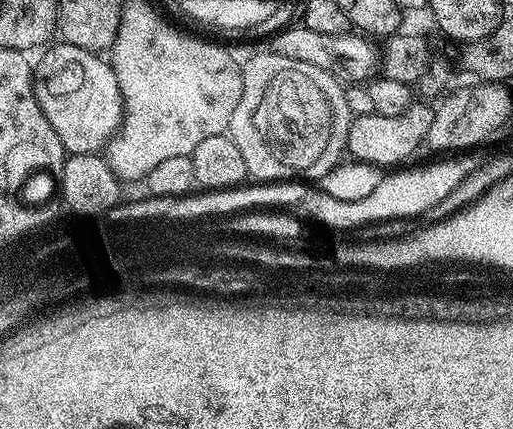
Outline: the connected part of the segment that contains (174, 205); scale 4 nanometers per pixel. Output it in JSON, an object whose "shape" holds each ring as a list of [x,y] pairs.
{"shape":[[[472,151],[456,153],[444,161],[436,161],[428,165],[420,165],[412,169],[404,167],[387,172],[381,179],[379,185],[369,193],[369,195],[356,200],[337,199],[324,192],[317,186],[307,185],[301,180],[248,183],[241,186],[234,186],[230,189],[203,190],[184,196],[158,196],[143,197],[135,205],[125,205],[119,203],[113,206],[106,214],[107,220],[111,222],[118,217],[140,217],[150,214],[197,214],[204,218],[212,215],[222,215],[226,217],[237,212],[245,212],[251,209],[286,209],[298,206],[301,197],[298,193],[306,192],[306,197],[310,197],[310,213],[313,222],[334,229],[346,229],[346,231],[376,221],[386,219],[412,219],[414,215],[424,215],[438,202],[442,201],[453,187],[460,183],[460,180],[474,171],[478,166],[479,156]]]}

